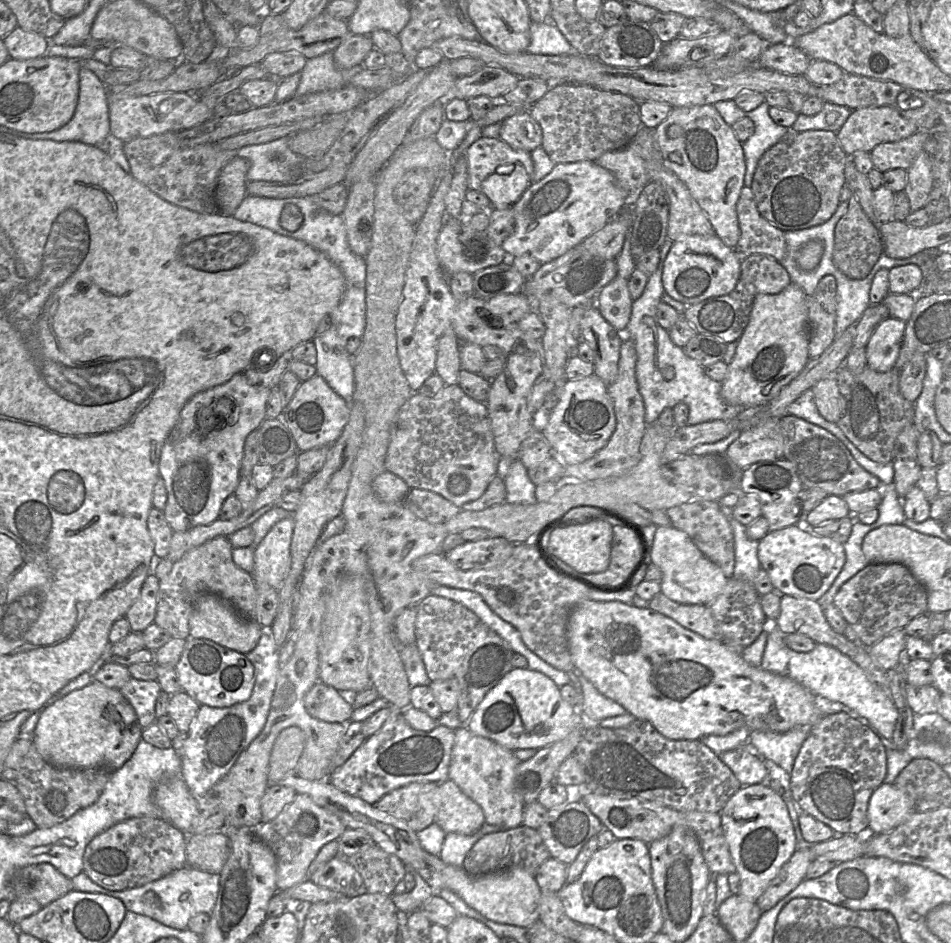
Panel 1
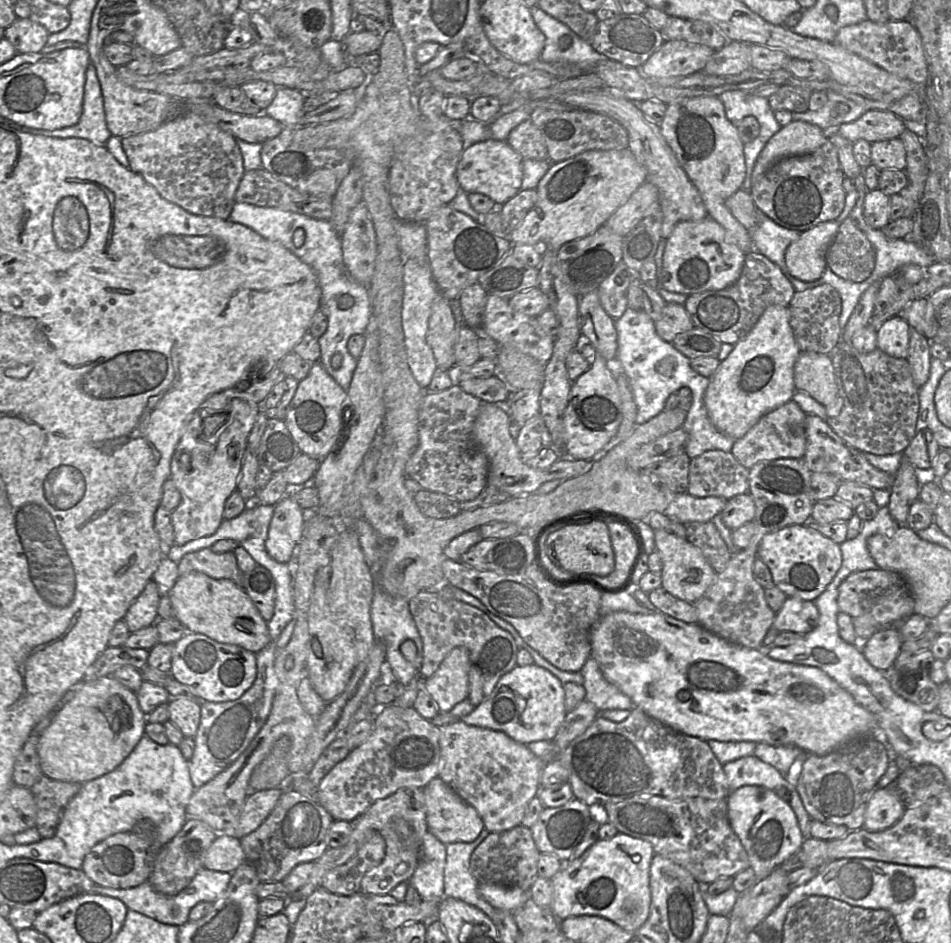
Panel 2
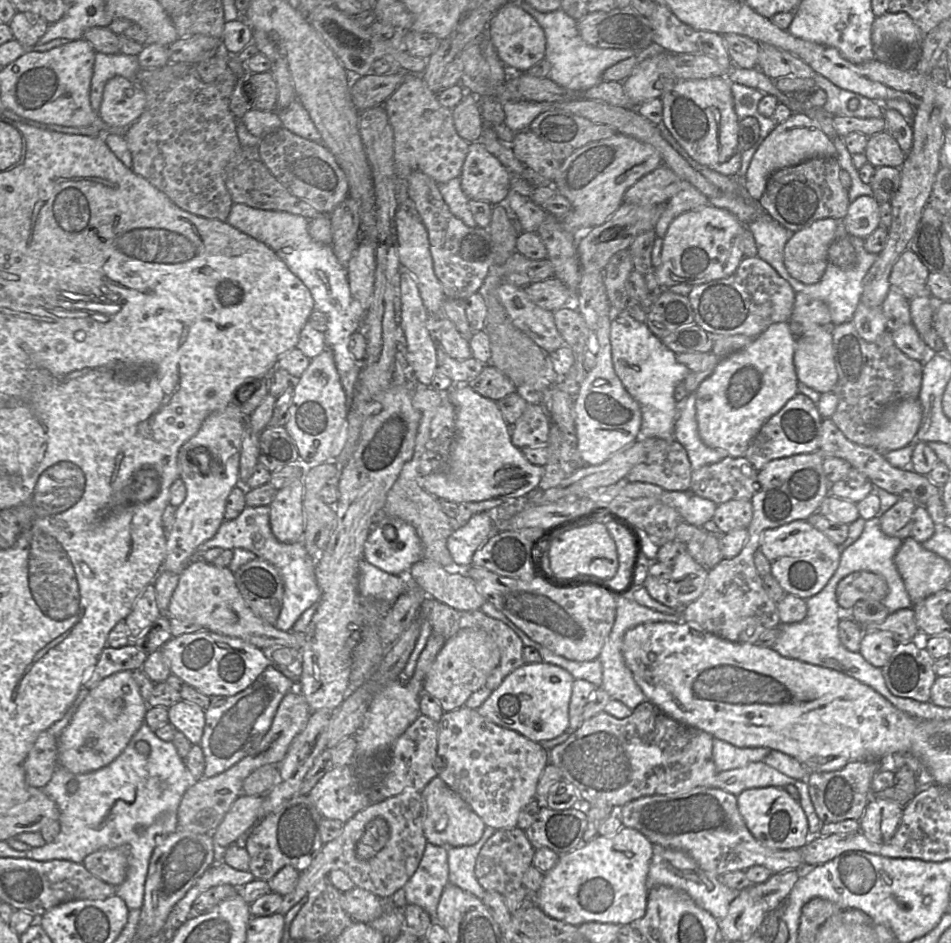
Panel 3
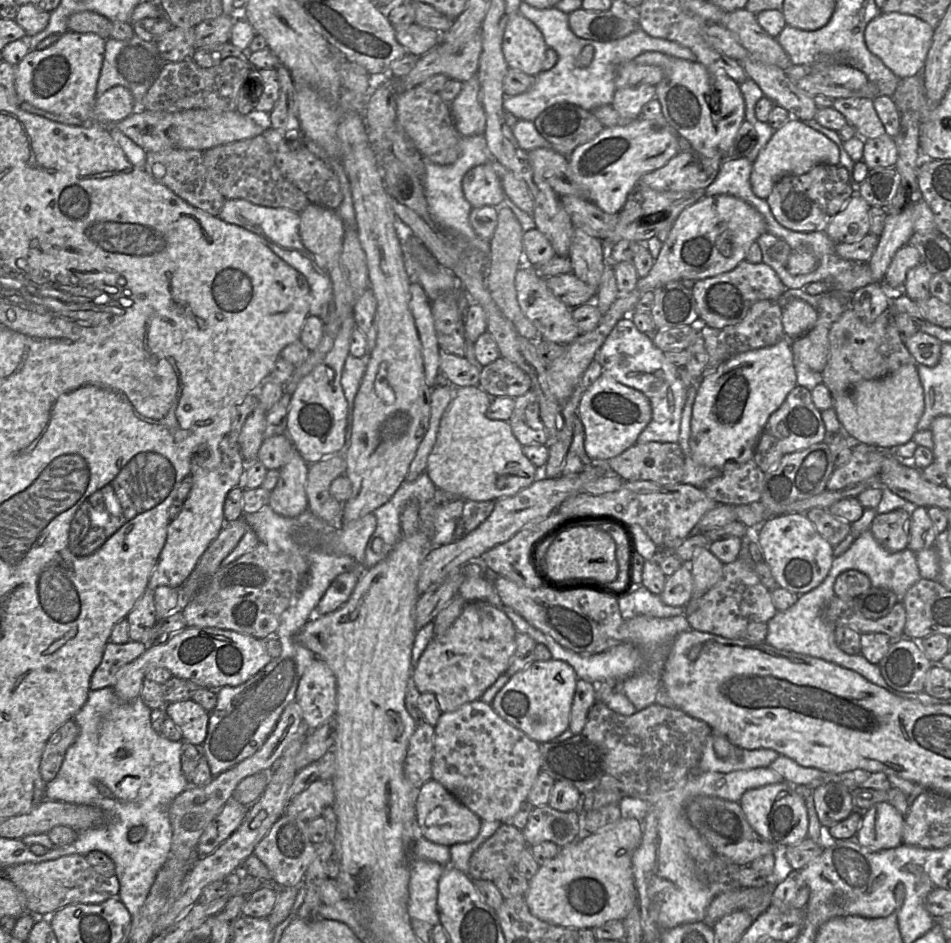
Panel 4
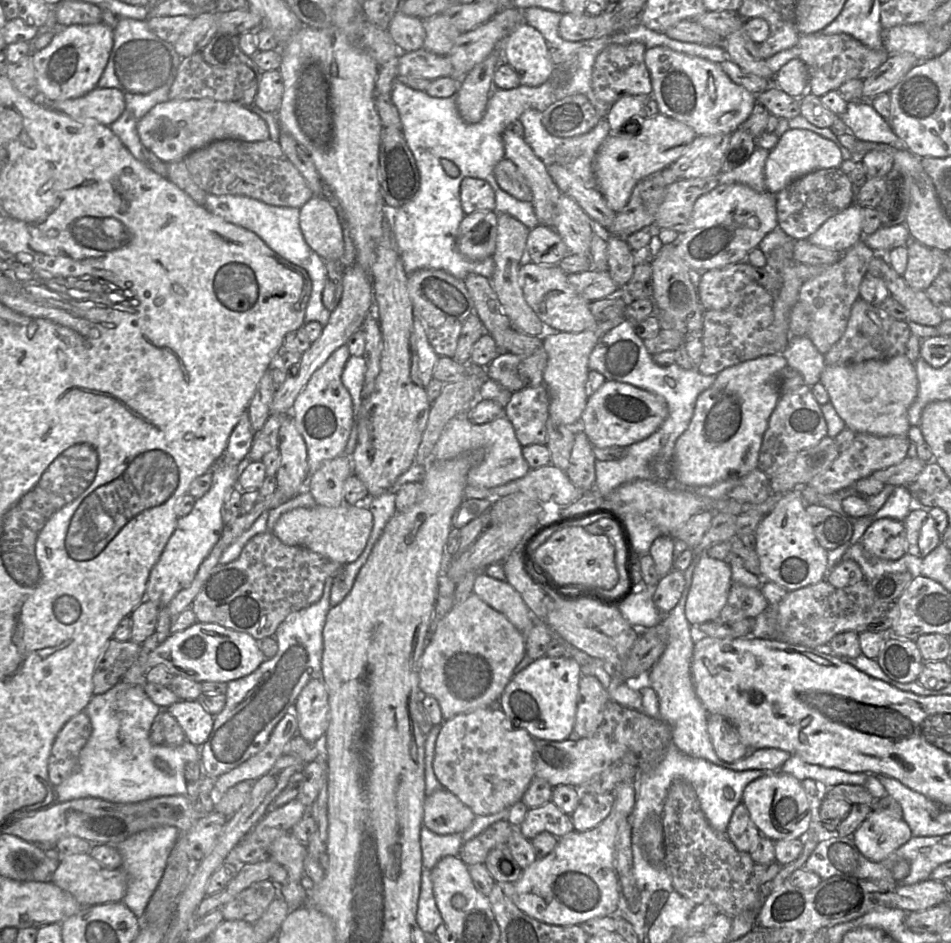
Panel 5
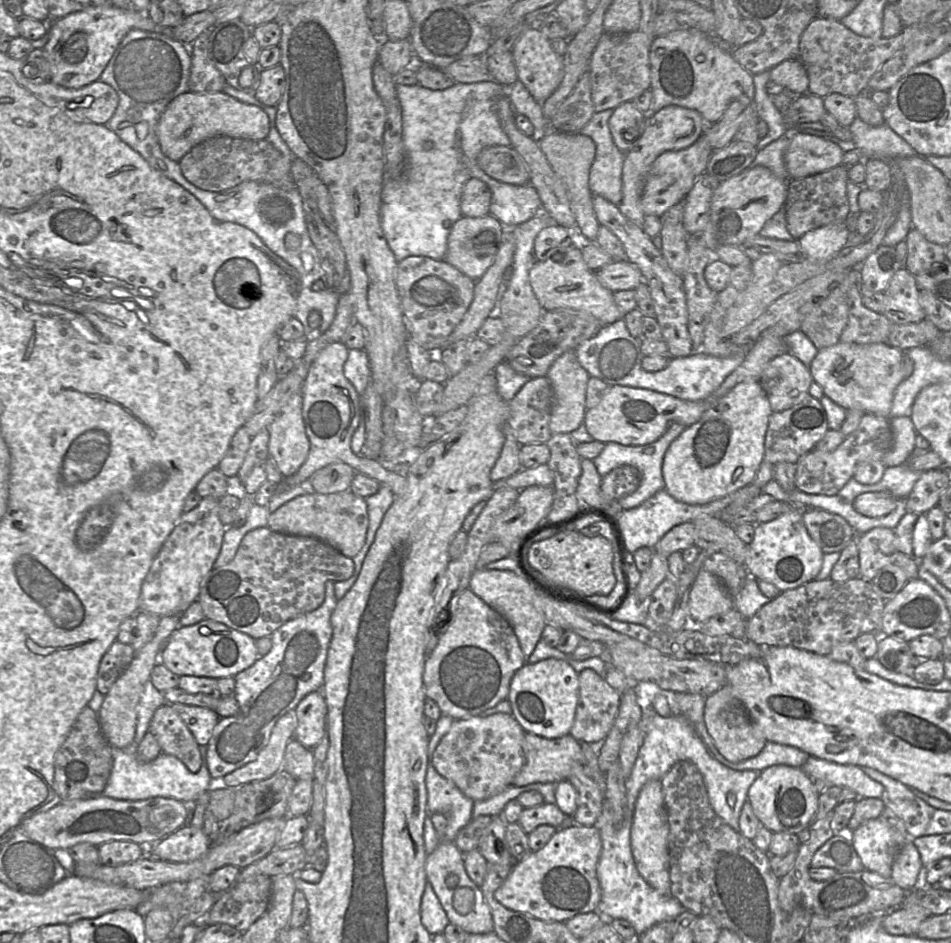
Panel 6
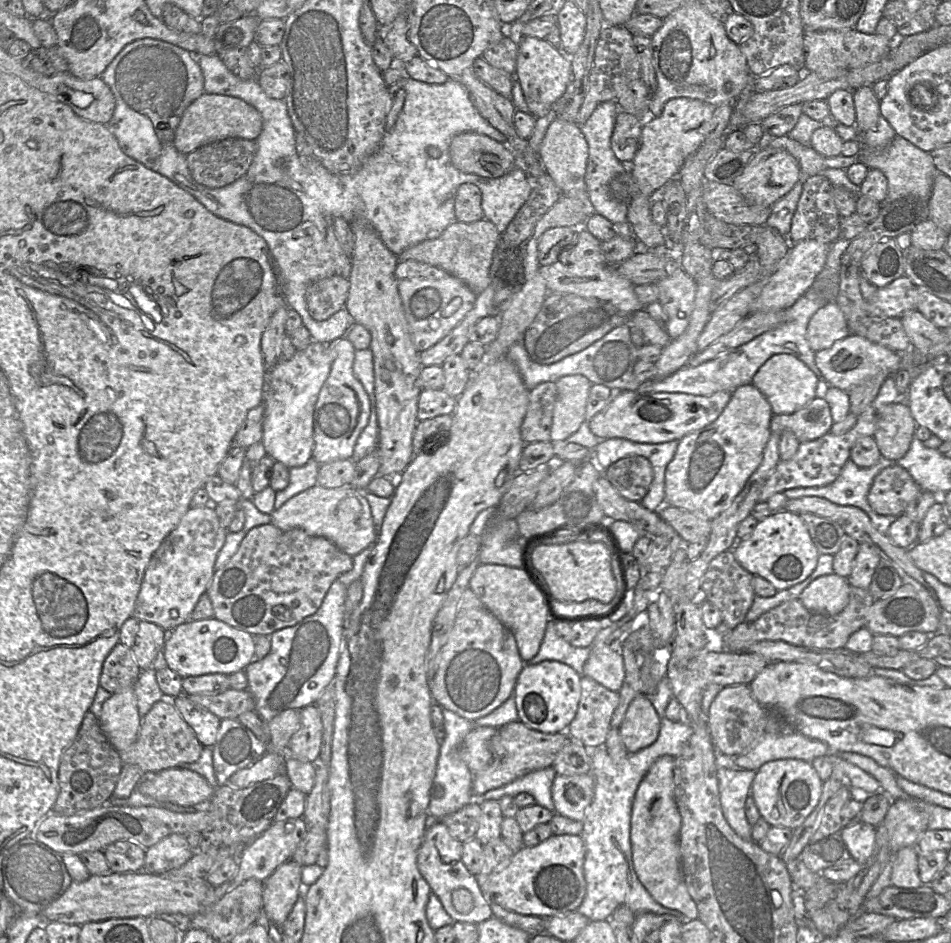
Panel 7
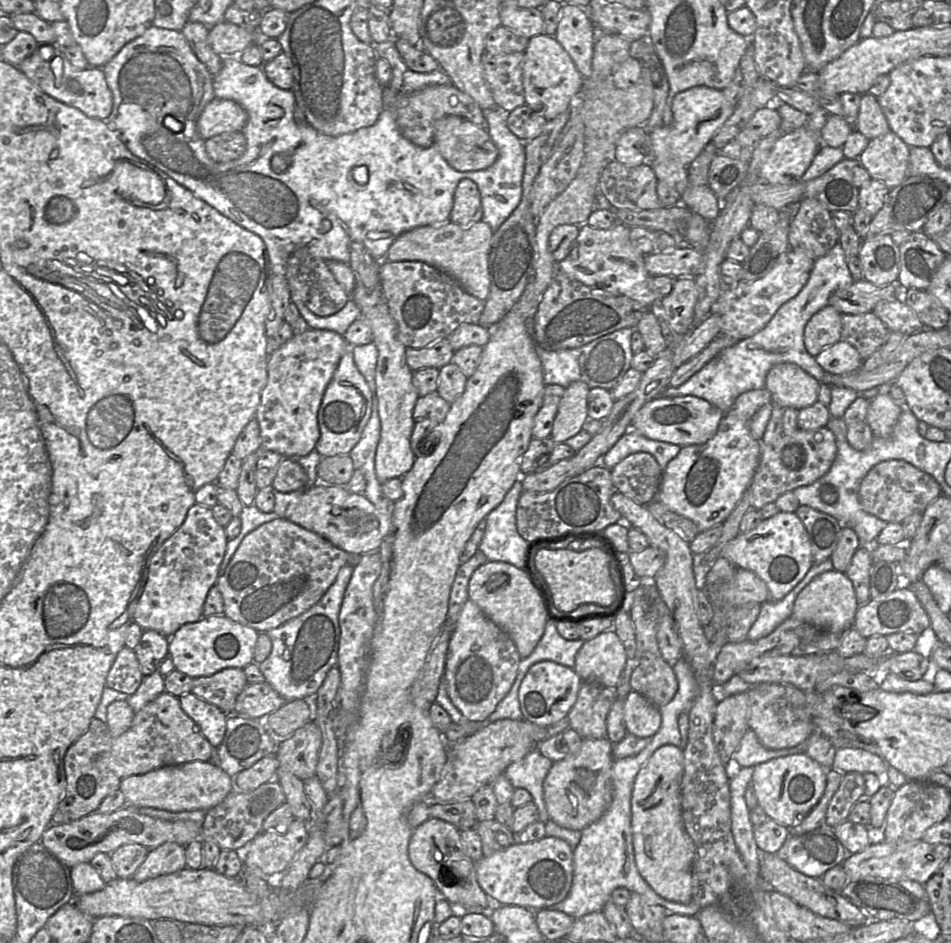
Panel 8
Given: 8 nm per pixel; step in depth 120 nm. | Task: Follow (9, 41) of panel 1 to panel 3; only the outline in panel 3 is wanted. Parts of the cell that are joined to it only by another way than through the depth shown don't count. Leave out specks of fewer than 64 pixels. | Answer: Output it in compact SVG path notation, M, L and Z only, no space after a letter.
M16 12L9 23L13 39L26 49L32 49L46 33L49 23L33 13Z

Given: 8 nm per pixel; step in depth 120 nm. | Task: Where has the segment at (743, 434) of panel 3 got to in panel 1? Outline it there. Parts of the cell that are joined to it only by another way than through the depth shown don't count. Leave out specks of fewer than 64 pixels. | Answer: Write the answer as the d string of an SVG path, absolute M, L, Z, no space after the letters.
M792 282L778 294L758 294L721 383L722 399L741 408L766 404L806 366L808 346L806 294L802 288Z

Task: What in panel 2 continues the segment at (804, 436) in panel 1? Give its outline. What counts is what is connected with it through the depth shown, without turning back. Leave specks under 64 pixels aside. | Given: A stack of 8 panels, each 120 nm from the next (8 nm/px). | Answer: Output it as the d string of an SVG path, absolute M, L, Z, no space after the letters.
M807 415L806 417L806 448L803 461L812 473L828 473L839 477L841 481L853 481L872 489L887 489L892 486L894 475L884 472L868 462L862 451L855 449L847 444L842 438L840 438L834 430L829 426L827 421L824 421L816 415Z

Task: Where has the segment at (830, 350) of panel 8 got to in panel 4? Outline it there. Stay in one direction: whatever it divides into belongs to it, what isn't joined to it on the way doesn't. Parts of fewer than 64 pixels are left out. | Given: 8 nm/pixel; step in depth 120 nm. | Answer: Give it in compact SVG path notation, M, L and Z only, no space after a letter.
M915 364L901 366L880 379L858 382L848 393L833 400L842 432L852 441L895 449L912 440L924 412L924 392Z

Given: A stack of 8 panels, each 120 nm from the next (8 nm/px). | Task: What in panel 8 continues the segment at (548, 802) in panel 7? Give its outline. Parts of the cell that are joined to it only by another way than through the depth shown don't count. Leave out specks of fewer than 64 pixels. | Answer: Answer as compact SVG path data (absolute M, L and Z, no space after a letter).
M534 749L521 760L512 763L505 771L514 788L525 788L531 793L539 811L539 821L545 824L550 818L545 805L543 785L553 763L538 749Z

